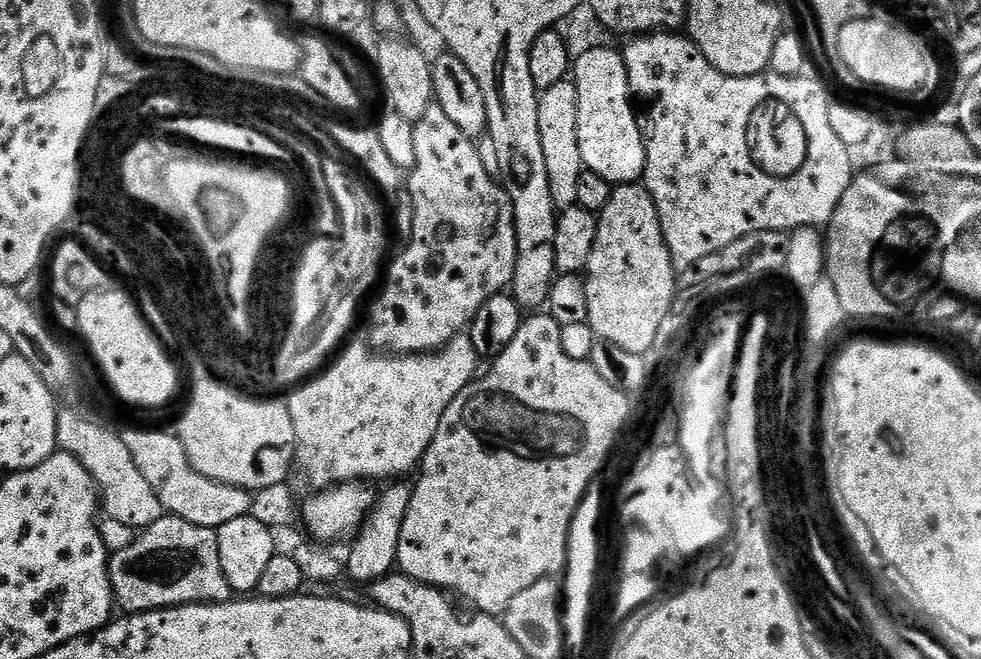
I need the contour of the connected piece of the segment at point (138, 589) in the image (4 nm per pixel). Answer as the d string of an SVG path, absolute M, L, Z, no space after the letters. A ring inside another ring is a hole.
M167 514L143 529L131 544L111 553L108 558L108 573L116 604L124 607L123 611L128 614L154 612L179 604L222 604L234 596L230 582L226 582L226 574L222 574L222 558L218 555L216 529L194 526L182 518Z

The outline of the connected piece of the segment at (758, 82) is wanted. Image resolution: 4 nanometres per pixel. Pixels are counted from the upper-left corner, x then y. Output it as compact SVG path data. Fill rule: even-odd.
M653 32L651 34L641 34L635 38L629 39L625 48L622 48L624 65L626 66L626 74L628 75L628 87L637 101L644 100L644 109L641 107L638 112L640 121L640 131L644 133L644 175L642 183L648 189L650 198L654 202L654 206L658 210L658 222L662 226L662 234L666 246L670 250L670 258L675 266L677 273L687 273L690 266L694 266L694 262L714 254L718 250L722 250L726 246L730 246L730 242L738 242L738 238L746 238L746 234L754 234L755 232L787 232L791 233L793 228L820 228L831 224L834 218L834 210L838 206L838 202L842 202L842 194L846 194L846 190L851 186L854 179L854 171L852 172L852 156L848 145L842 142L842 138L838 138L838 134L834 134L834 129L830 126L830 95L816 80L811 80L808 74L798 76L777 76L775 74L761 74L758 76L727 76L722 74L714 66L710 66L710 62L702 54L702 50L698 50L698 46L687 35L671 32Z

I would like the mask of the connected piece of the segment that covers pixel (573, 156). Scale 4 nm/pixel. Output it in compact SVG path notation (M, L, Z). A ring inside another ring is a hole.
M564 79L539 93L538 130L542 134L542 154L546 154L546 170L550 178L550 194L557 209L573 207L578 198L578 178L585 171L582 150L578 150L578 90L571 79Z

